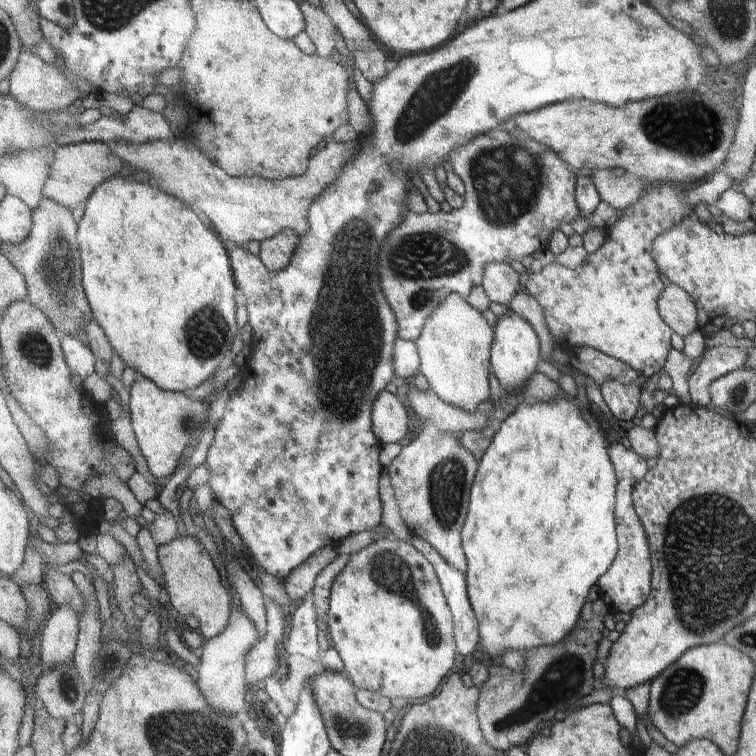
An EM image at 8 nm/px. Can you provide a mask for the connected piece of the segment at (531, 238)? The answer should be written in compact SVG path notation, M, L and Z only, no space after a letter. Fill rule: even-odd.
M524 130L486 132L470 143L455 147L448 158L451 168L466 186L463 206L451 213L407 211L402 225L394 228L391 236L383 241L379 256L382 289L398 320L398 338L408 341L419 338L426 318L438 309L448 294L459 293L468 300L473 288L482 284L487 264L507 263L511 259L526 264L535 252L547 249L550 234L559 229L562 222L573 222L580 215L576 201L578 177L567 168L567 161L548 146L533 140Z

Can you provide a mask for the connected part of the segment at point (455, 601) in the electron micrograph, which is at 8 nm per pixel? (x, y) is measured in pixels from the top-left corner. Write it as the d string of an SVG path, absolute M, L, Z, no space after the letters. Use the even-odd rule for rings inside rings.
M412 534L411 544L425 555L439 574L440 583L455 618L455 638L461 656L473 654L480 642L480 624L468 593L466 575L451 567L429 542Z

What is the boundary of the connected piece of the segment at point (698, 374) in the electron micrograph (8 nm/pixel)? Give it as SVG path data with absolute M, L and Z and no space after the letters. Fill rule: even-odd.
M723 345L705 349L701 354L701 361L686 378L690 404L695 407L707 406L710 403L708 384L729 371L743 368L746 361L746 350L749 348Z

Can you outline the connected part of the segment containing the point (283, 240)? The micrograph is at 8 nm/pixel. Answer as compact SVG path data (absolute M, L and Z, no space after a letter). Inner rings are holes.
M288 229L273 238L264 240L260 248L260 266L273 272L285 270L292 263L299 243L299 234Z

